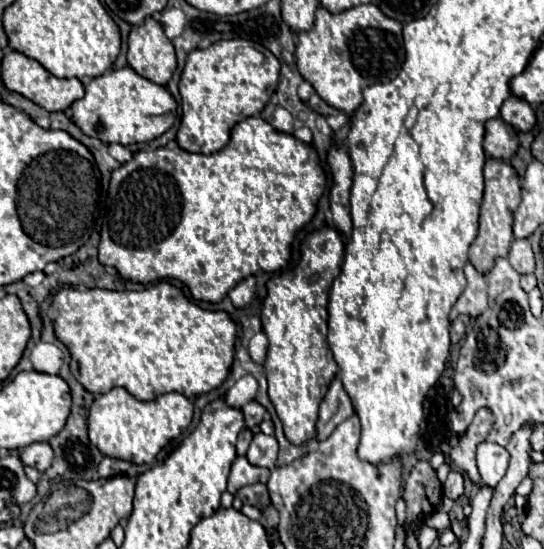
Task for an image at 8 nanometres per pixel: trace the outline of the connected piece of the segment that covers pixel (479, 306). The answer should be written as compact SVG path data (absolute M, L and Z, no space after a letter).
M470 263L464 267L464 273L466 273L466 287L450 311L450 321L454 321L460 313L478 317L488 307L486 279Z

